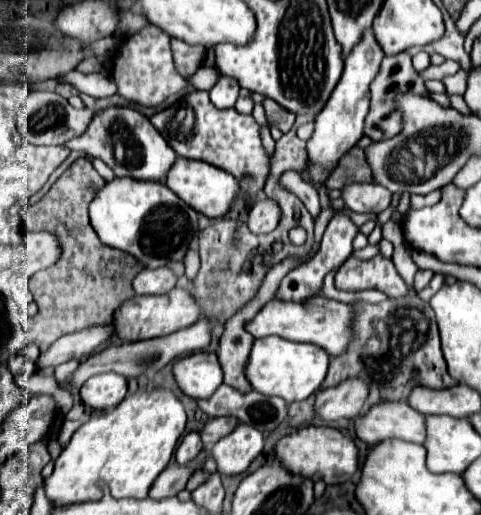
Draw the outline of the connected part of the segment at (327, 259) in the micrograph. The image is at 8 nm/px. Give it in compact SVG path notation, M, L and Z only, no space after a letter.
M334 214L326 232L324 232L324 238L322 238L322 244L320 244L320 250L316 252L316 256L304 264L300 264L298 268L294 268L292 272L288 272L278 290L276 290L276 300L298 300L298 302L306 302L308 298L316 296L322 292L322 284L324 284L324 278L328 272L334 272L338 270L346 260L348 256L352 254L352 240L354 236L358 234L358 226L346 216L346 214Z

